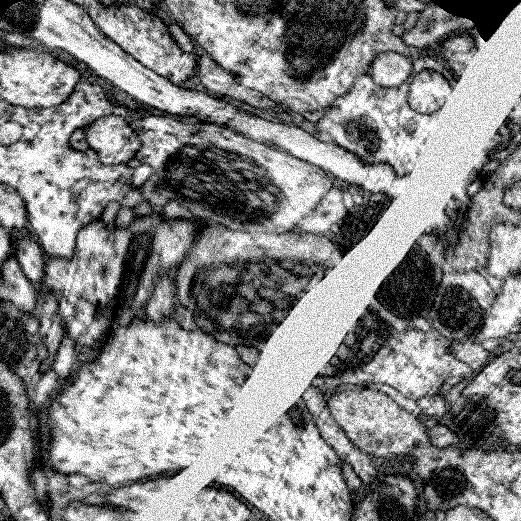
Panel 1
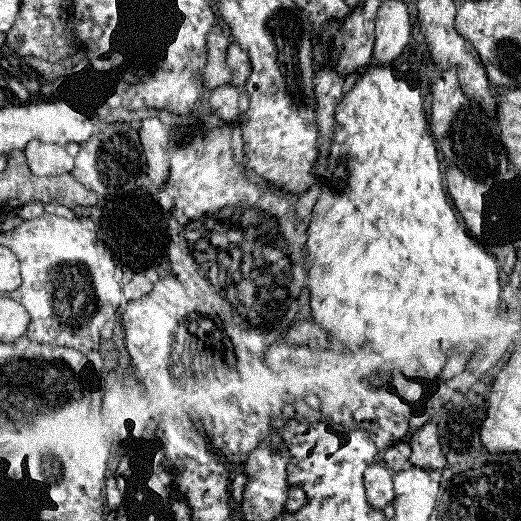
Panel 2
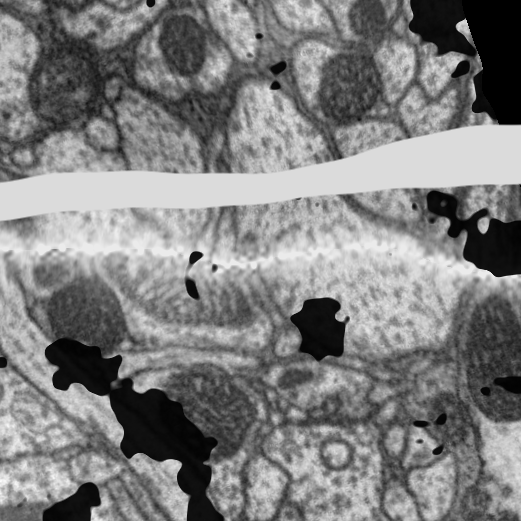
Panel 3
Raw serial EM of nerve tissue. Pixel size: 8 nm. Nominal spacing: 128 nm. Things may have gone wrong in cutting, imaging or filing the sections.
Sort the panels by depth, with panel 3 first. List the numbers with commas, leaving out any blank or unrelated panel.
3, 1, 2

